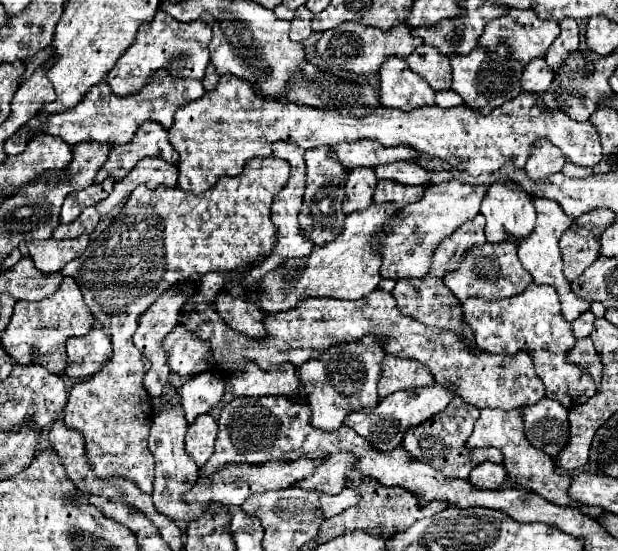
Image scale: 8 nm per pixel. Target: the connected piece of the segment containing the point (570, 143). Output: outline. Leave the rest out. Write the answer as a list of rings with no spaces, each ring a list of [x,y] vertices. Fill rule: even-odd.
[[[233,75],[221,77],[217,87],[213,91],[207,91],[201,99],[187,103],[175,113],[175,123],[169,129],[169,139],[175,151],[179,153],[179,179],[177,179],[177,189],[185,193],[199,195],[211,185],[217,183],[219,177],[223,175],[239,175],[245,167],[245,163],[253,157],[269,157],[273,155],[273,143],[275,141],[289,141],[295,143],[303,149],[313,149],[321,145],[335,145],[335,143],[355,143],[363,139],[379,141],[385,147],[397,147],[401,143],[413,147],[419,153],[427,153],[431,157],[439,157],[447,161],[453,169],[457,171],[467,171],[471,175],[479,175],[485,171],[497,171],[501,167],[525,167],[533,147],[541,141],[547,139],[555,147],[559,147],[565,155],[567,163],[573,165],[583,165],[583,167],[595,167],[597,161],[601,161],[601,143],[597,129],[593,123],[583,121],[577,123],[569,119],[561,111],[551,111],[545,109],[543,97],[539,93],[521,93],[509,103],[503,103],[501,107],[495,107],[489,115],[481,115],[481,111],[473,111],[473,107],[419,107],[409,111],[397,111],[397,109],[385,109],[377,107],[365,117],[355,117],[355,115],[343,115],[333,109],[319,109],[319,107],[309,107],[309,105],[299,105],[299,103],[285,103],[285,101],[275,101],[275,99],[263,99],[259,97],[253,87]]]

